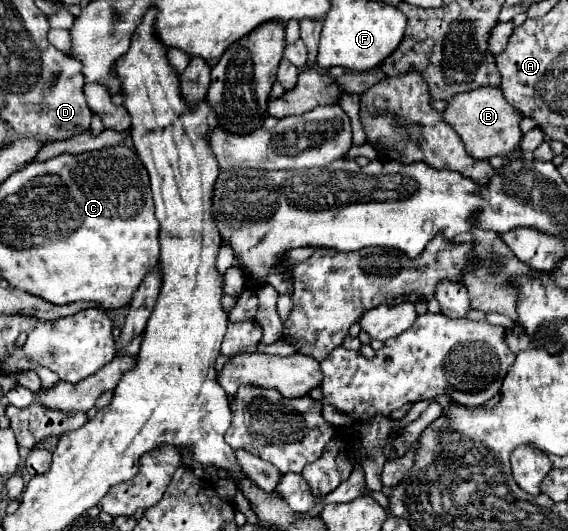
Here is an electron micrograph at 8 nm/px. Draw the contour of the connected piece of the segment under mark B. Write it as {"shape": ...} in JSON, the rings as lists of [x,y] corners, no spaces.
{"shape":[[[482,86],[472,92],[456,94],[454,98],[448,100],[448,106],[442,114],[444,122],[450,124],[458,136],[462,138],[466,152],[474,160],[488,160],[492,156],[508,156],[516,146],[520,144],[522,132],[520,132],[520,120],[522,116],[508,104],[498,88],[492,86]]]}

